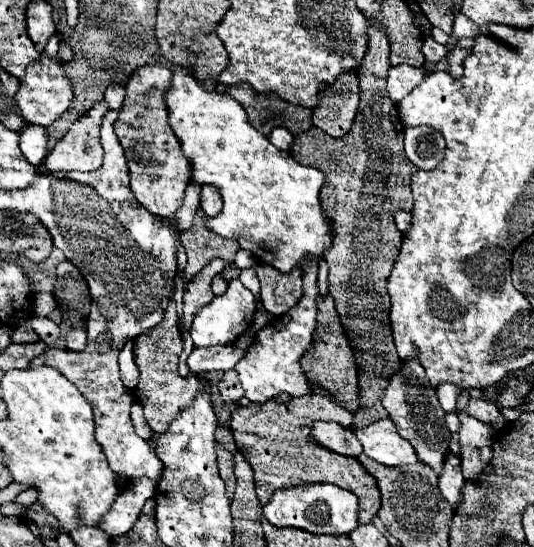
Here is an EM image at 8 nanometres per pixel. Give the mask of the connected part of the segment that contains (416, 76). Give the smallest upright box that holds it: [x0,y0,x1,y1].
[388,65,424,103]

